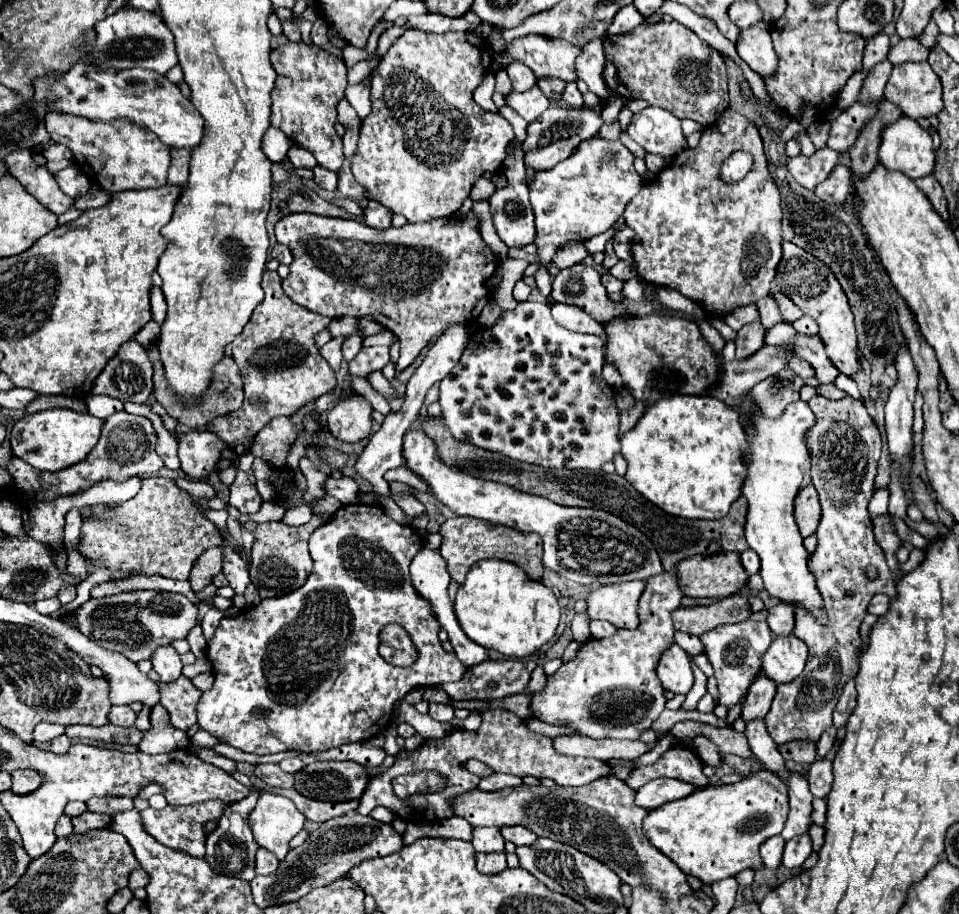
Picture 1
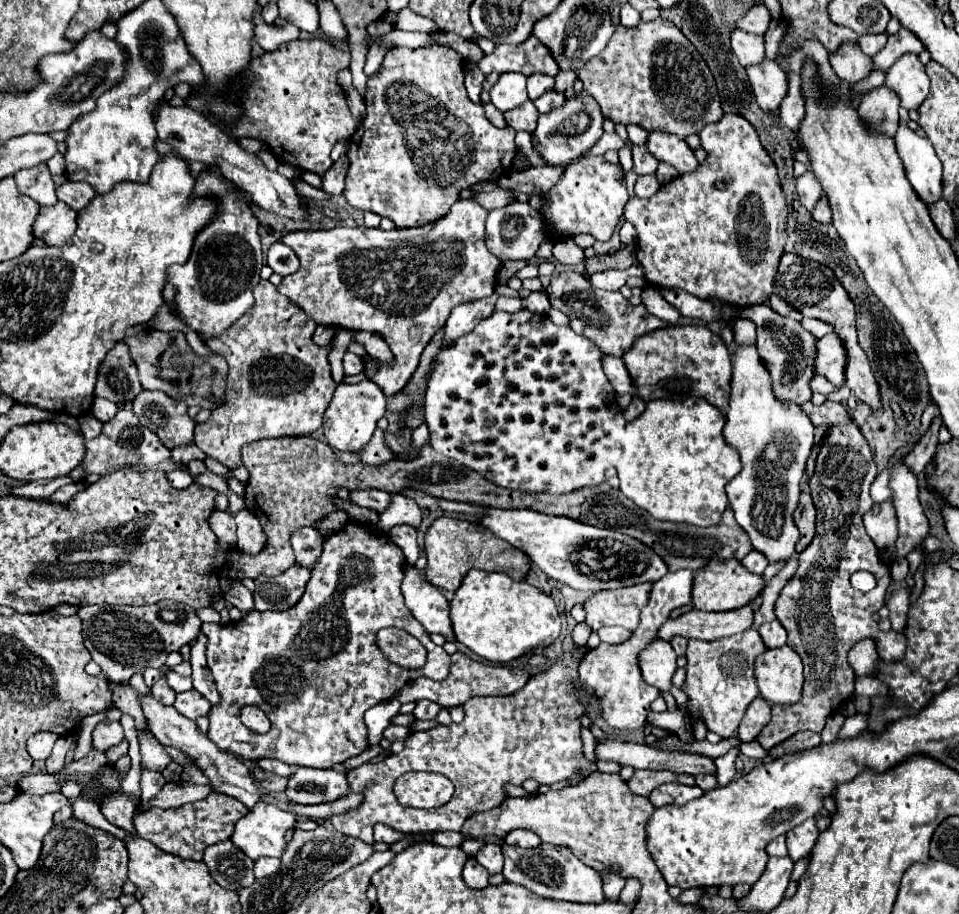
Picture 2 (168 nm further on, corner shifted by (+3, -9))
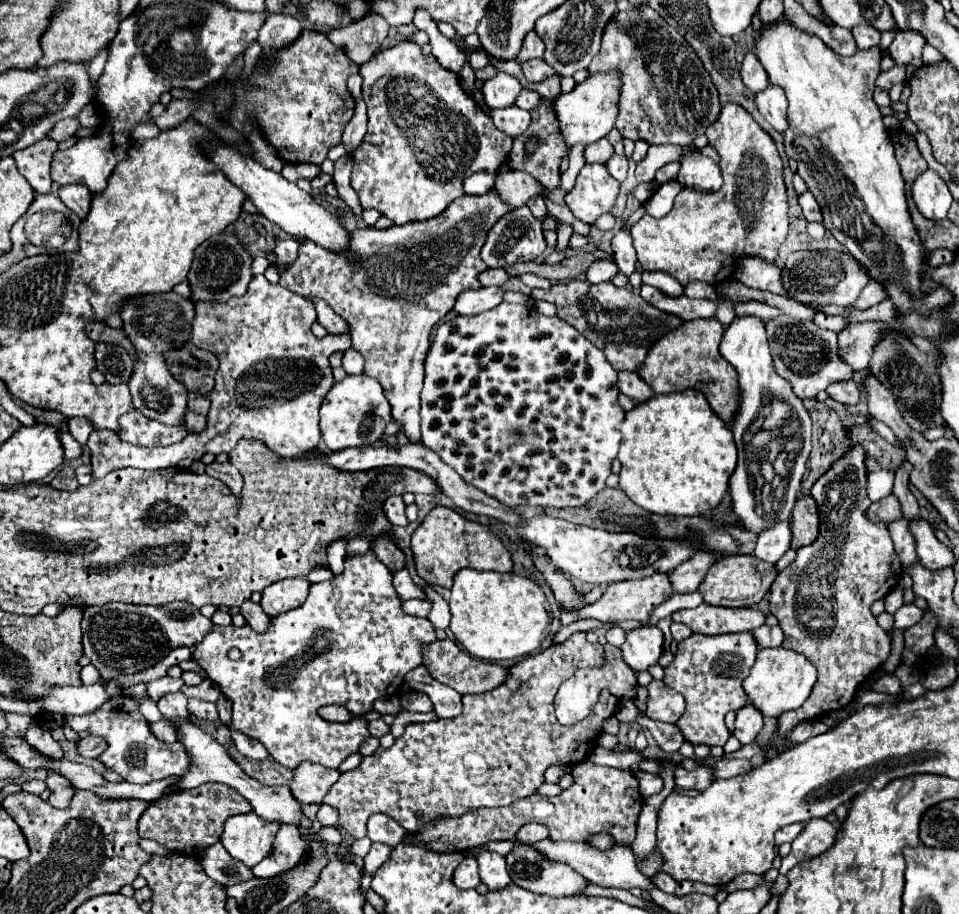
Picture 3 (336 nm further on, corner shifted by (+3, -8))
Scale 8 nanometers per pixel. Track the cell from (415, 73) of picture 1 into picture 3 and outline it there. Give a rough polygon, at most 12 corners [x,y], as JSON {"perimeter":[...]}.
{"perimeter":[[415,43],[359,67],[363,209],[425,221],[513,139]]}

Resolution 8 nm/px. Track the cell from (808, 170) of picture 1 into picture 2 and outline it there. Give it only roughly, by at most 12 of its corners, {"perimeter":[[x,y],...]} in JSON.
{"perimeter":[[811,170],[799,176],[797,194],[807,210],[823,196]]}

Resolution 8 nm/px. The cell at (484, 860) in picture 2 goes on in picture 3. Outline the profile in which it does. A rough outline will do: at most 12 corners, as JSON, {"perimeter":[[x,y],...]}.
{"perimeter":[[493,851],[477,857],[481,883],[489,891],[505,889],[511,877],[505,857]]}

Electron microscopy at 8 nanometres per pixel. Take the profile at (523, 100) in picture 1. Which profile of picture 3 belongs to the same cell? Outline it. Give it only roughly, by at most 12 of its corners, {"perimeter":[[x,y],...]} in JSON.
{"perimeter":[[519,107],[491,109],[499,131],[517,137],[531,123],[529,111]]}

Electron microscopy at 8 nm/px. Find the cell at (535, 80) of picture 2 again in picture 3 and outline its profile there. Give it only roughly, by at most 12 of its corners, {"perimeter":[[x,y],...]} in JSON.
{"perimeter":[[543,59],[521,63],[527,81],[539,83],[555,75]]}

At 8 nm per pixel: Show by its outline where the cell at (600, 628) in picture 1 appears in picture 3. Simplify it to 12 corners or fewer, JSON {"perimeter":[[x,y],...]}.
{"perimeter":[[619,627],[607,631],[609,645],[621,647],[625,631]]}

